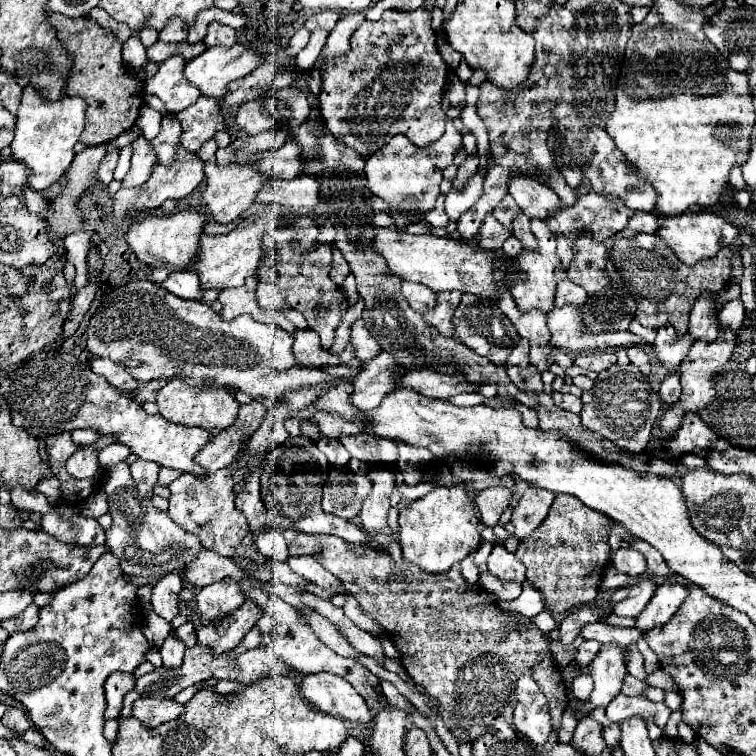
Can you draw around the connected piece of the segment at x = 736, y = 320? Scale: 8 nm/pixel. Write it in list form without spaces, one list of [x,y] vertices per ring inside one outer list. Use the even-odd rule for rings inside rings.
[[[741,298],[727,302],[723,306],[723,310],[721,310],[721,332],[723,332],[723,328],[729,328],[731,326],[733,334],[737,334],[737,330],[743,324],[743,320],[745,320],[745,308],[743,308]]]

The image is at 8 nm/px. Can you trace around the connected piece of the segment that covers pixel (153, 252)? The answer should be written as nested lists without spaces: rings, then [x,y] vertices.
[[[177,212],[171,216],[147,216],[141,222],[135,222],[127,232],[127,244],[137,254],[137,258],[151,268],[171,266],[171,272],[189,270],[191,262],[197,258],[199,252],[199,238],[203,234],[205,216],[199,212]]]

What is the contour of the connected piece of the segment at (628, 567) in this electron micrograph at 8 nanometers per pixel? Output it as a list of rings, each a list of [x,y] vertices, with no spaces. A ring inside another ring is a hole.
[[[619,548],[615,554],[615,568],[629,576],[641,576],[645,568],[645,556],[633,548]]]

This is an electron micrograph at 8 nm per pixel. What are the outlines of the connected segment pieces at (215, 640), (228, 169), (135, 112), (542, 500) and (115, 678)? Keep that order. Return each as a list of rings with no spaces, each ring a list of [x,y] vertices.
[[[247,598],[245,604],[239,606],[239,610],[233,610],[223,622],[219,622],[219,626],[209,624],[199,628],[197,638],[201,644],[209,644],[211,648],[215,648],[215,654],[231,650],[255,626],[261,614],[263,610],[259,610],[259,606],[255,606],[255,602]]]
[[[205,162],[205,176],[207,186],[203,190],[203,202],[209,208],[211,216],[221,224],[229,224],[235,218],[239,218],[255,202],[255,194],[259,194],[261,186],[269,180],[265,174],[259,174],[259,170],[251,170],[251,166],[243,164],[219,166],[217,162]]]
[[[51,14],[49,22],[57,28],[59,40],[63,42],[63,46],[67,46],[69,54],[75,58],[67,82],[67,94],[81,96],[89,104],[85,130],[79,140],[85,146],[97,146],[107,144],[121,132],[131,130],[139,116],[139,110],[145,106],[143,80],[137,80],[131,68],[127,70],[121,56],[123,44],[117,40],[117,36],[111,30],[101,28],[89,16],[67,18],[63,14]]]
[[[529,486],[523,492],[521,500],[519,500],[513,514],[511,514],[511,524],[515,526],[515,536],[517,538],[511,536],[509,540],[503,542],[503,546],[507,546],[509,552],[515,552],[519,540],[527,538],[543,522],[543,518],[549,514],[549,508],[551,508],[555,496],[557,494],[551,494],[549,490],[535,488],[535,486]]]
[[[115,672],[107,678],[105,682],[105,698],[107,698],[107,710],[105,710],[105,720],[117,718],[121,710],[123,696],[135,688],[135,678],[133,674],[125,672]]]

